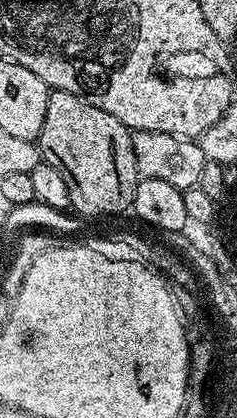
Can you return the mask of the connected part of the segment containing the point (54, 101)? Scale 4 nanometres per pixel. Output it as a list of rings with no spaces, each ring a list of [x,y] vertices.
[[[51,91],[38,147],[43,161],[54,166],[65,179],[71,209],[79,217],[112,216],[131,207],[140,181],[134,162],[132,132],[112,114],[80,96]]]

